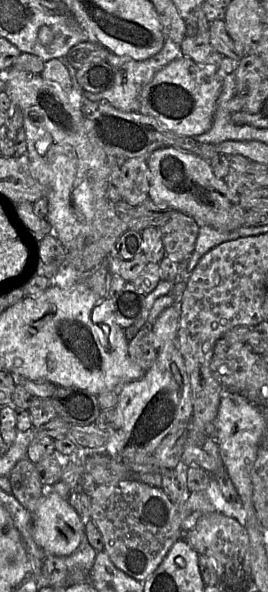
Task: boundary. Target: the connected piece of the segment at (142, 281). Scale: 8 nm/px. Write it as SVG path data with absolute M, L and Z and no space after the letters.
M145 254L126 261L117 255L110 255L109 270L134 284L144 294L153 291L161 280L160 265L149 261Z

